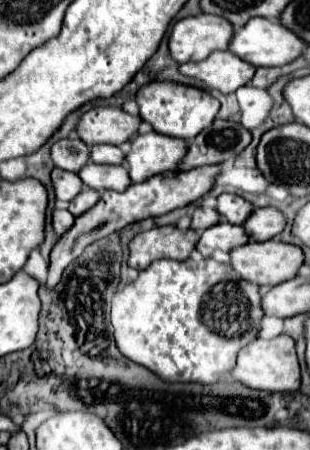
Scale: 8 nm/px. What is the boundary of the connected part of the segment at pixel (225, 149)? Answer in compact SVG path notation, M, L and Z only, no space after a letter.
M216 119L196 139L188 143L188 151L178 163L178 171L190 171L202 165L218 165L228 159L236 159L248 145L250 131L240 123Z

